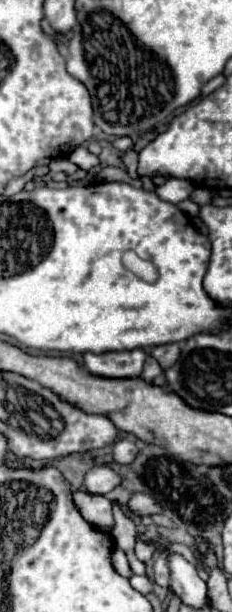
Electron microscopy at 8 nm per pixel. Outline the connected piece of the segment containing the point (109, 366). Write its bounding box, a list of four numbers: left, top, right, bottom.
[85,350,147,376]

